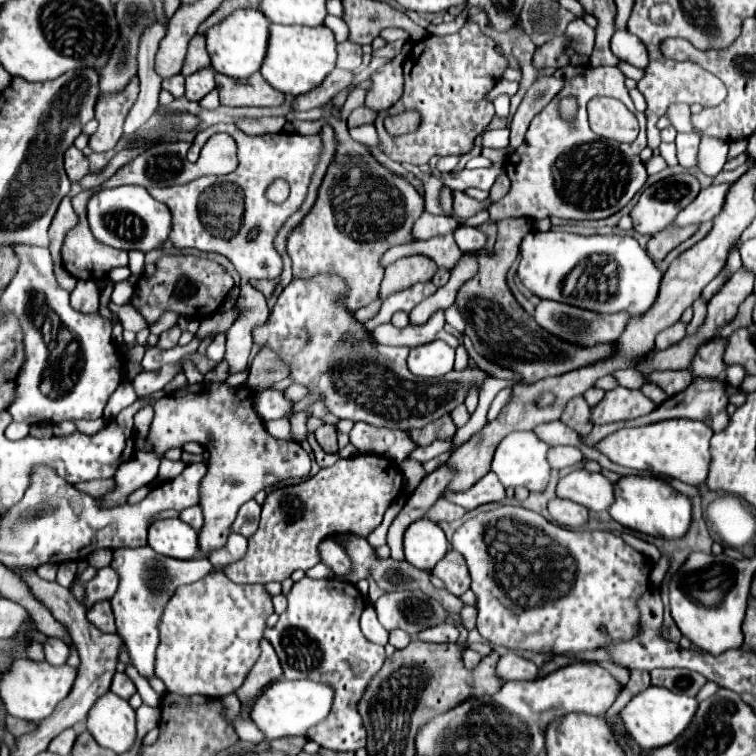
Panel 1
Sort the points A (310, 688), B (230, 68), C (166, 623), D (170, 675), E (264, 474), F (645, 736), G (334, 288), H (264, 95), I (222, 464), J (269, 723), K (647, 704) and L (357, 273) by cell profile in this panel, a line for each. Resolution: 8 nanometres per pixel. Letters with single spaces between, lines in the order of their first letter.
A J
B
C D
E I
F K
G
H
L

